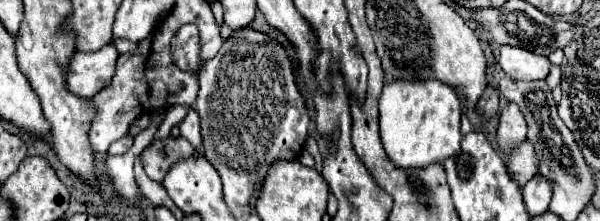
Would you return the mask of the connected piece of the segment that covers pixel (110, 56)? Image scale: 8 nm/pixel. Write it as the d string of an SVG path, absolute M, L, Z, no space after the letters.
M108 44L96 52L76 52L74 58L70 58L68 70L66 70L66 88L74 96L90 98L100 88L104 88L110 78L114 76L118 52L114 44Z

